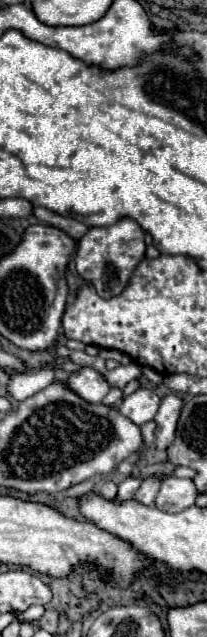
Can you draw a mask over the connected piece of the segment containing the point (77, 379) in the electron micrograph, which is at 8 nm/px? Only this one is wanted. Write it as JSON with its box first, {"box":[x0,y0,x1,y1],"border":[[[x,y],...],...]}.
{"box":[65,368,109,404],"border":[[[81,368],[79,372],[73,372],[67,380],[65,386],[75,392],[79,398],[91,404],[99,404],[103,396],[109,392],[107,380],[93,368]]]}

